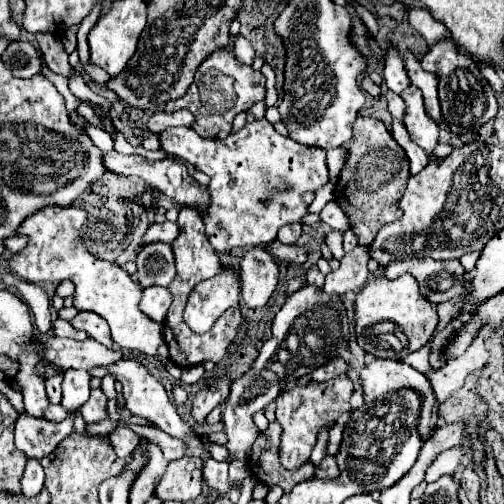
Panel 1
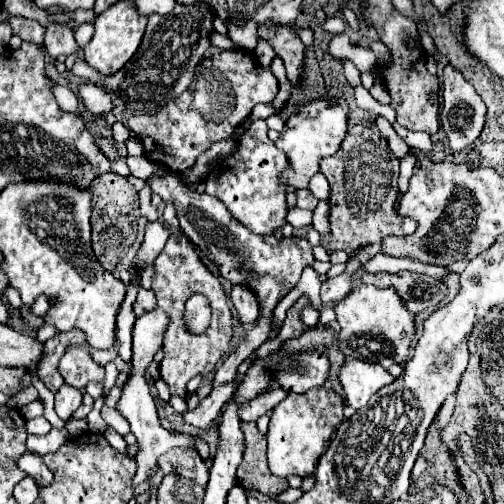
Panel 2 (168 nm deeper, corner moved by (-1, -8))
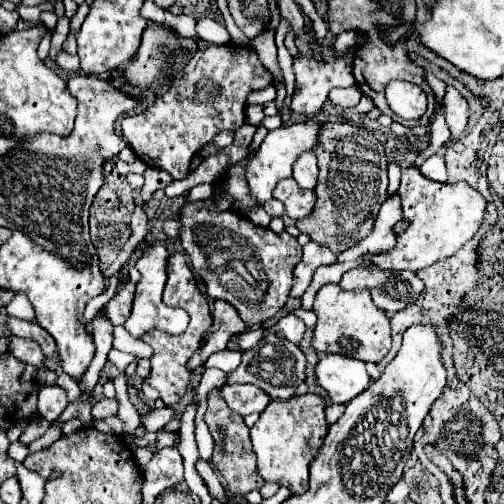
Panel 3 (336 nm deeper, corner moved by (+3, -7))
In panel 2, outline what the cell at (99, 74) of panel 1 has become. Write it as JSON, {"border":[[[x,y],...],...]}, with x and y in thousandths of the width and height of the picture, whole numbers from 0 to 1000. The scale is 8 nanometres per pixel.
{"border":[[[99,44],[91,52],[91,71],[87,71],[87,95],[95,99],[95,107],[103,115],[115,115],[115,111],[135,111],[143,103],[159,103],[159,91],[151,87],[147,79],[147,63],[127,52],[127,48],[115,48],[115,44]]]}

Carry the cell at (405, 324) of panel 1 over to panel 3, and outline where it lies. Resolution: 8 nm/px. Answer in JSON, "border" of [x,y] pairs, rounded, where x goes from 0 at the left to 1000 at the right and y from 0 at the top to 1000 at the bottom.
{"border":[[[655,562],[643,565],[623,593],[623,621],[631,625],[631,641],[623,649],[623,673],[619,685],[631,700],[671,700],[671,704],[690,704],[714,716],[734,716],[734,720],[754,720],[758,708],[770,704],[778,688],[778,653],[774,653],[774,633],[766,617],[754,617],[738,601],[738,581],[730,573],[710,573],[710,577],[683,577],[675,565]]]}

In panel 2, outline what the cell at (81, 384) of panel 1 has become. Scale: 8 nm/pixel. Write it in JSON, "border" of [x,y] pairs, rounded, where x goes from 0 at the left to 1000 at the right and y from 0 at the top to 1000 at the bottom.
{"border":[[[127,762],[111,782],[107,782],[107,813],[123,833],[139,833],[147,813],[159,806],[163,798],[163,778]]]}

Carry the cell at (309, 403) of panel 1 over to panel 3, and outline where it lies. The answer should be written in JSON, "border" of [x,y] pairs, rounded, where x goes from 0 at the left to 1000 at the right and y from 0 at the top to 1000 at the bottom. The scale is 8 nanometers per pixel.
{"border":[[[619,780],[587,784],[571,796],[536,796],[508,843],[496,851],[500,887],[512,907],[512,938],[524,954],[552,954],[556,962],[575,966],[587,982],[611,970],[611,927],[619,911],[627,911],[643,879],[643,863],[651,859],[643,812],[643,788]]]}

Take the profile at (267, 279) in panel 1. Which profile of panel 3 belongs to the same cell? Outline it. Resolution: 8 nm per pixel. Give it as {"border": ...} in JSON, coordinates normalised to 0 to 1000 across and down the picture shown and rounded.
{"border":[[[429,597],[421,629],[425,629],[425,645],[421,645],[417,661],[405,669],[397,692],[381,704],[381,712],[373,720],[377,732],[389,732],[393,724],[409,720],[409,712],[421,700],[444,696],[452,677],[456,677],[456,669],[464,661],[476,661],[476,657],[488,653],[488,641],[476,633],[476,625],[468,625],[468,613],[456,601]]]}

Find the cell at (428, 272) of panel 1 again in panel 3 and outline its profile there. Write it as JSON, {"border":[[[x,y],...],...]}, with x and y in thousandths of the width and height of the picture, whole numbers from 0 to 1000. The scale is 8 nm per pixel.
{"border":[[[746,526],[718,534],[694,534],[683,542],[675,569],[683,573],[738,573],[742,601],[770,617],[786,621],[802,609],[825,601],[825,593],[841,581],[841,562],[817,538],[762,538]]]}

